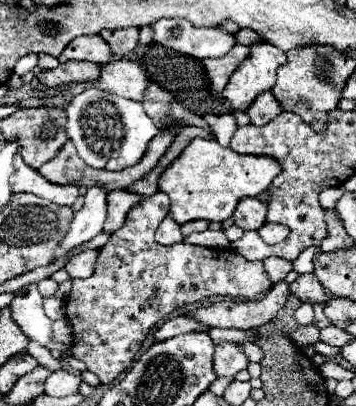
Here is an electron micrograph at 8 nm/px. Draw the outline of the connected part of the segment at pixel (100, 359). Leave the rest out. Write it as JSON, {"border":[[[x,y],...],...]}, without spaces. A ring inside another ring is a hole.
{"border":[[[157,192],[151,198],[145,198],[139,204],[135,204],[131,212],[127,212],[123,228],[111,234],[107,244],[99,250],[93,276],[75,280],[71,294],[65,302],[67,320],[73,326],[73,356],[85,362],[87,370],[91,370],[101,380],[101,384],[111,384],[121,372],[125,372],[131,366],[149,330],[173,310],[185,304],[203,302],[213,296],[253,300],[265,294],[273,286],[273,282],[269,280],[263,268],[263,262],[249,262],[233,248],[213,250],[207,246],[191,246],[187,242],[173,244],[173,246],[159,244],[155,240],[155,230],[167,214],[169,214],[169,198],[163,192]]]}

